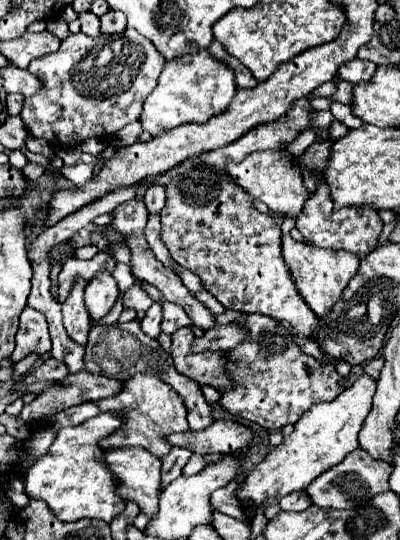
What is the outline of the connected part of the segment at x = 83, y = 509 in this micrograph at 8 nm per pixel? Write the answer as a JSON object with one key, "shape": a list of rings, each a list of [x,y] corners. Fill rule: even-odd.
{"shape":[[[100,413],[82,425],[60,429],[50,451],[26,469],[26,493],[34,499],[46,501],[60,521],[96,517],[110,523],[126,507],[126,501],[118,495],[120,485],[114,483],[114,473],[108,469],[108,463],[104,463],[106,451],[98,443],[118,431],[120,425],[120,413]]]}

